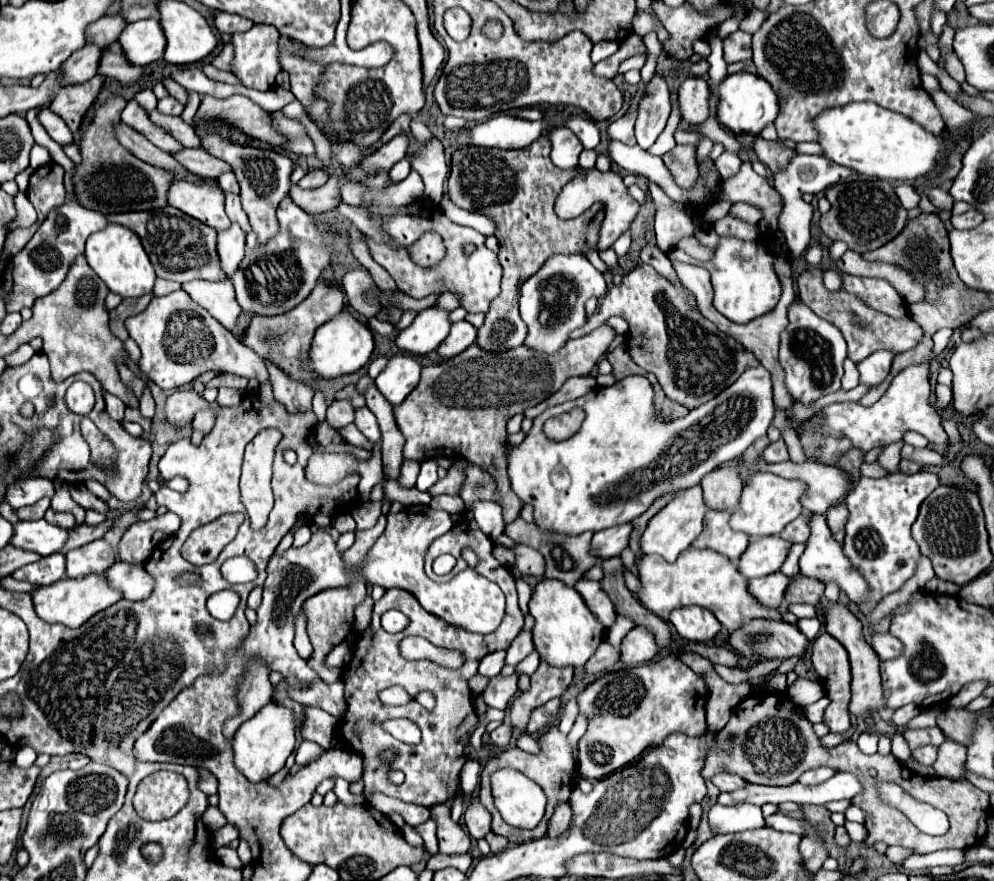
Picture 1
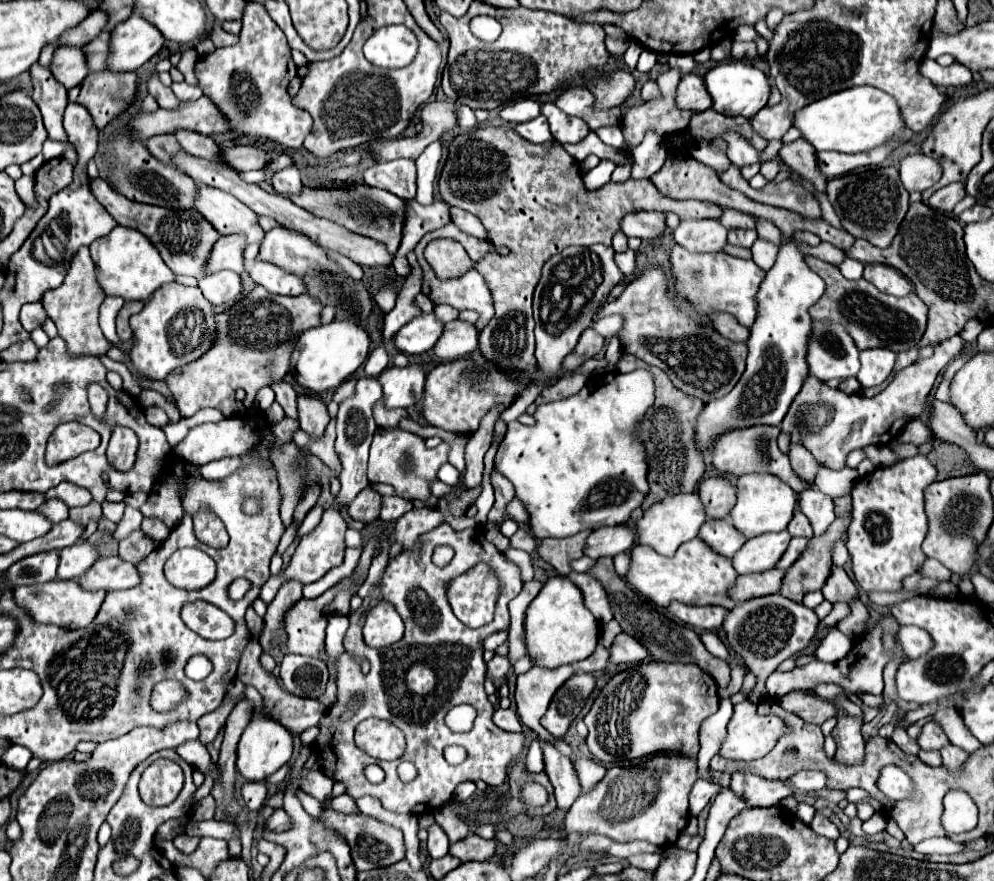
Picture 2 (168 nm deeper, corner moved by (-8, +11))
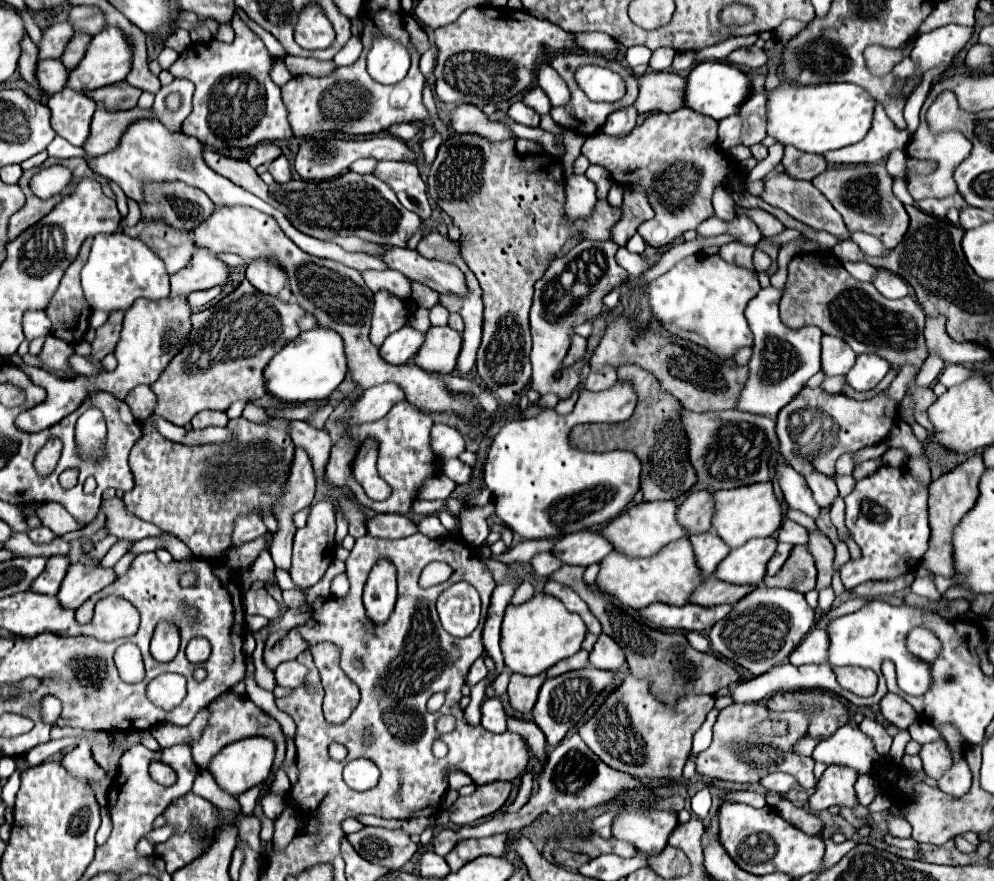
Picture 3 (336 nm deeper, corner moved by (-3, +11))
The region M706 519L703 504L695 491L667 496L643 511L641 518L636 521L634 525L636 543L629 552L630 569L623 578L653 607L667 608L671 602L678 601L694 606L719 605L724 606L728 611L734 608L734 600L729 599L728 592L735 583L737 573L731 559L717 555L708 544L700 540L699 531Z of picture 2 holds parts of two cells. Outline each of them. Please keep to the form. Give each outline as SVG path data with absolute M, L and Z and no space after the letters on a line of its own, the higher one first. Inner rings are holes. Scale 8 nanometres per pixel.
M697 491L667 496L643 511L634 525L637 544L648 546L658 554L671 557L681 544L699 537L702 524L706 522L705 511Z
M700 537L681 544L671 557L662 556L637 542L629 556L630 569L623 578L653 607L667 608L671 602L678 601L694 606L719 605L728 611L734 608L734 600L728 597L729 588L732 588L737 577L732 561L717 555Z

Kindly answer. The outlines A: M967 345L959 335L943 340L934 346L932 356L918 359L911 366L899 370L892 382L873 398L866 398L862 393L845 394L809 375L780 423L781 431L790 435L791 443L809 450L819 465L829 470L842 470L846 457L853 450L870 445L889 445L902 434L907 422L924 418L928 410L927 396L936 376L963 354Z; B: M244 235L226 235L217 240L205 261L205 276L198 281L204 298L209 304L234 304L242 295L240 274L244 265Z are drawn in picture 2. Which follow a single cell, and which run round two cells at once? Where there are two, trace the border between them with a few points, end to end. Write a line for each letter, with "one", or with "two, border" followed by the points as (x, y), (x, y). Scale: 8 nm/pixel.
A: one
B: two, border (205, 275), (220, 270), (235, 271), (239, 275)

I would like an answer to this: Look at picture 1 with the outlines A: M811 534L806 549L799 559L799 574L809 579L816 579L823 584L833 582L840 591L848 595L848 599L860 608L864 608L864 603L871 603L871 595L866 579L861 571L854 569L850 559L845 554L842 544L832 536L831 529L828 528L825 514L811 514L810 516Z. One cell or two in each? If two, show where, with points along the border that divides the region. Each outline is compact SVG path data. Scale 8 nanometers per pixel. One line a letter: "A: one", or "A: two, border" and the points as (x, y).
A: one

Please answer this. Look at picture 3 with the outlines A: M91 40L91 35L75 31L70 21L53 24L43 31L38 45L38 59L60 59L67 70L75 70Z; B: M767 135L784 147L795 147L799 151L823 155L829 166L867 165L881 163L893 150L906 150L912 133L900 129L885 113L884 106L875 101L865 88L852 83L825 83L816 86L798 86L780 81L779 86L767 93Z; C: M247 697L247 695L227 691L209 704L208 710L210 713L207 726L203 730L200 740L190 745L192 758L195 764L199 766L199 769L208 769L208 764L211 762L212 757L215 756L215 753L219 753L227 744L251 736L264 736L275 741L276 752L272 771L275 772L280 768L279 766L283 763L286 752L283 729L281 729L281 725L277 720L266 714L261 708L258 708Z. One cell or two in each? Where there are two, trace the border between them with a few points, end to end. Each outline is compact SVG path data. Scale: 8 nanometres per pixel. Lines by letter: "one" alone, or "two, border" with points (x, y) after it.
A: two, border (77, 32), (66, 44), (60, 59)
B: two, border (877, 101), (874, 105), (870, 127), (860, 140), (825, 151), (822, 154)
C: one

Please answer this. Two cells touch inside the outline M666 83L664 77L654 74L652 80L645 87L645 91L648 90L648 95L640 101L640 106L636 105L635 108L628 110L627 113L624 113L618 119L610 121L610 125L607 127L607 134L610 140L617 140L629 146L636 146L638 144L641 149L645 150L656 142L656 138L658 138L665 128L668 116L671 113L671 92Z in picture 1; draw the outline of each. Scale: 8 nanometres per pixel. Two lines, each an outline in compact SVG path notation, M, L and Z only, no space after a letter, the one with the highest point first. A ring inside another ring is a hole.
M654 74L645 87L648 95L640 101L635 122L635 139L641 149L647 150L662 133L671 113L670 89L664 77Z
M632 108L624 113L618 119L610 121L608 125L607 134L610 140L617 140L625 145L636 146L637 139L635 139L635 122L637 120L638 110Z

